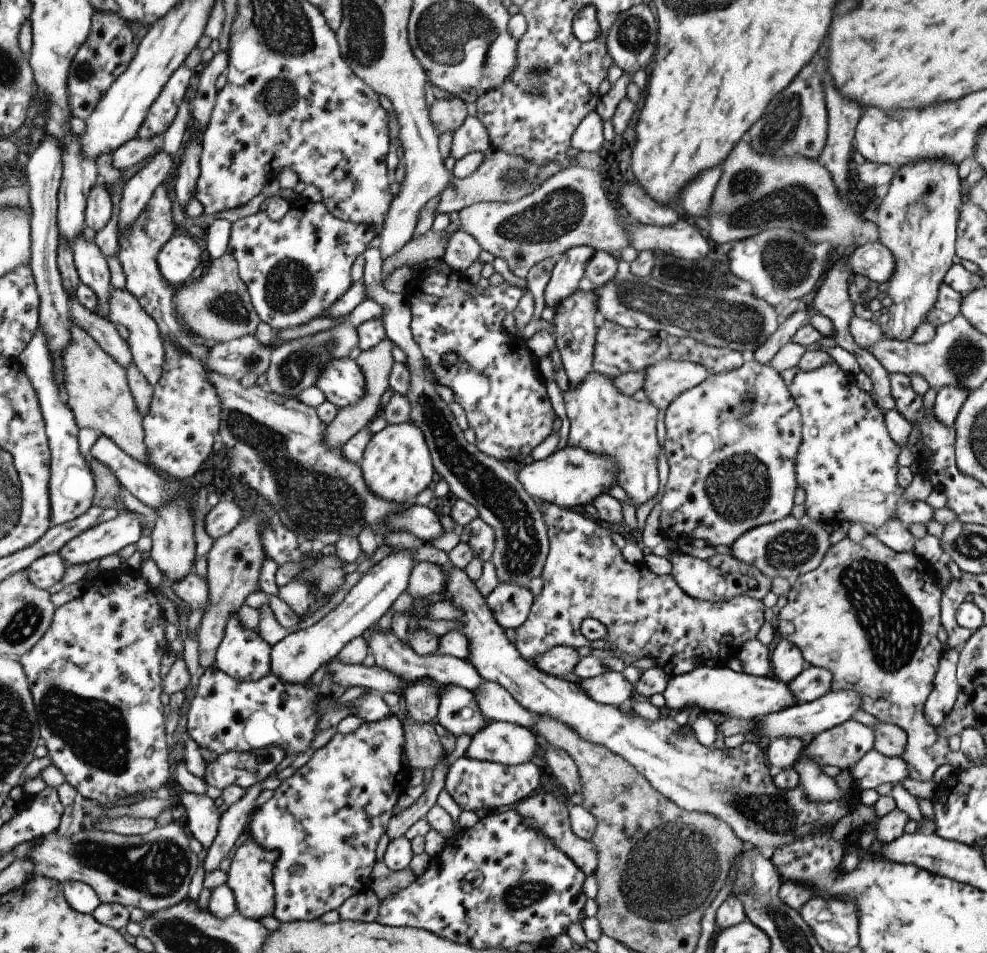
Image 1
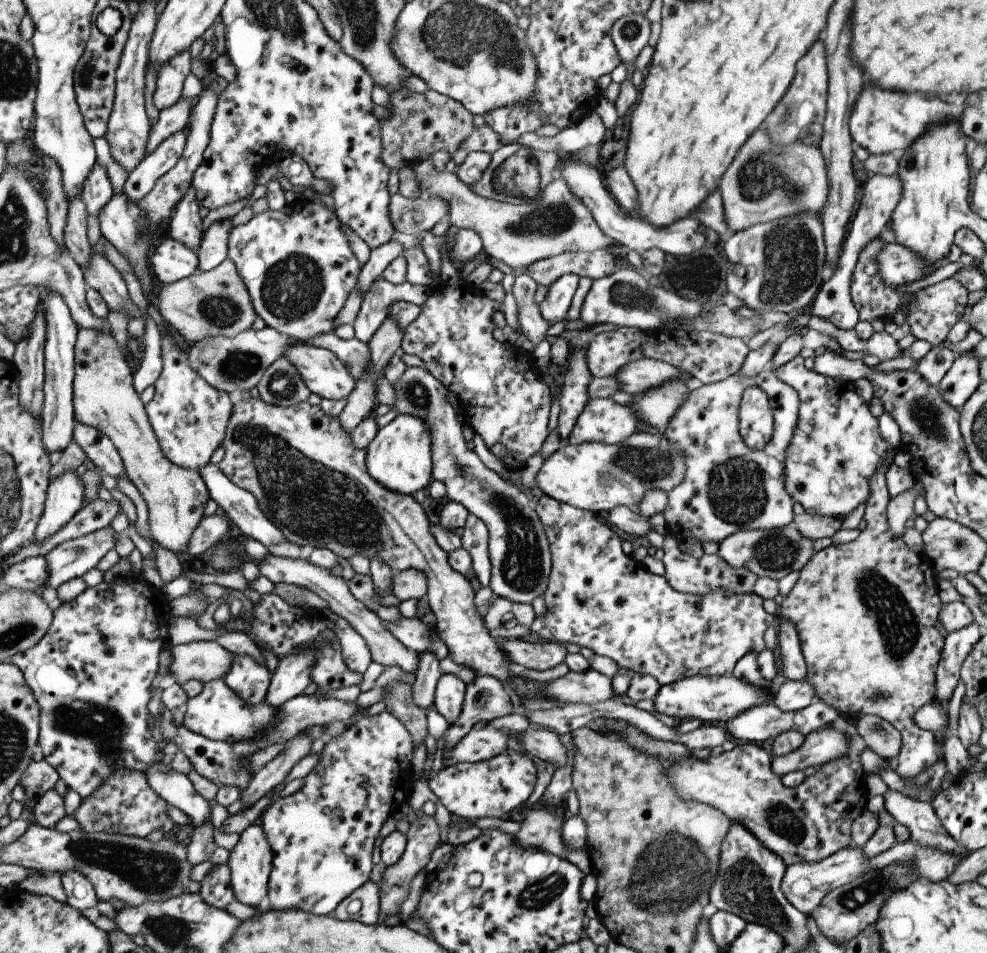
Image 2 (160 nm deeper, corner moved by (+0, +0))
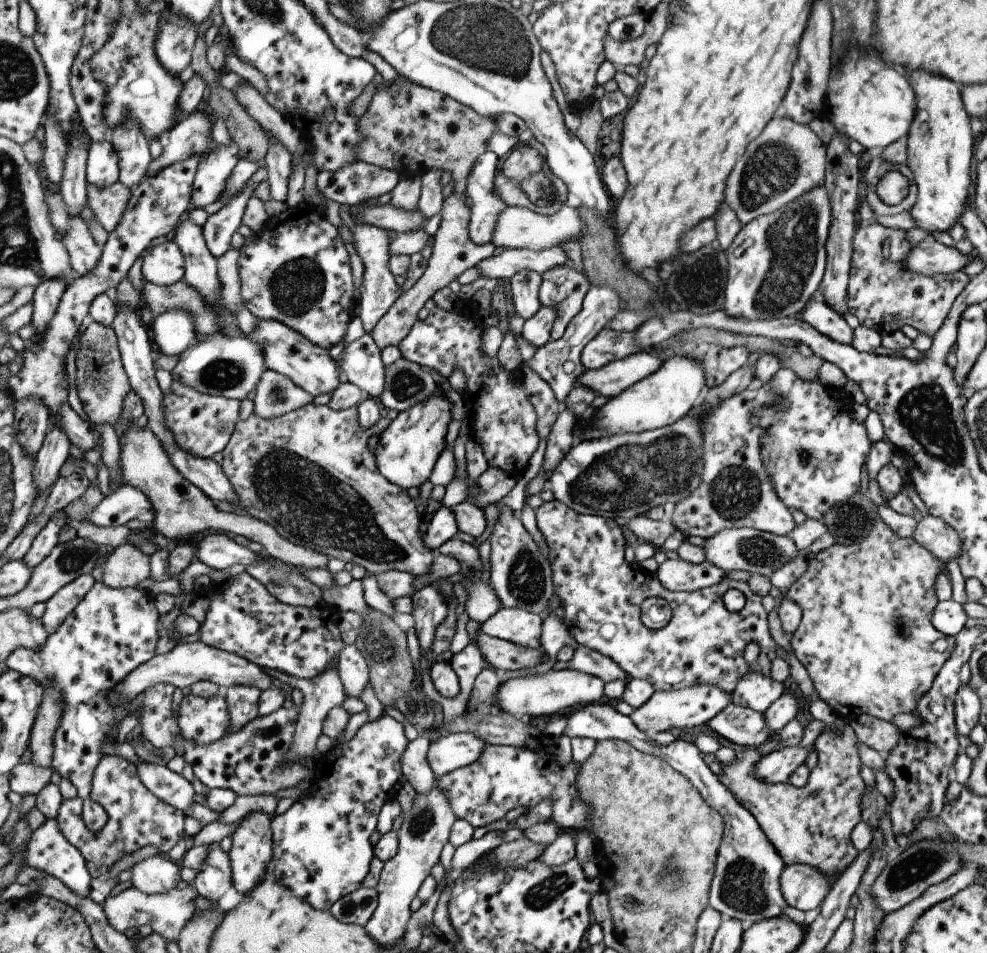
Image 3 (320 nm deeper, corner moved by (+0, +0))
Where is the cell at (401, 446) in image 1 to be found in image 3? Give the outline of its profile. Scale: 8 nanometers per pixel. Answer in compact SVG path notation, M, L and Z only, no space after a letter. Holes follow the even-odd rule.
M441 389L430 394L425 400L397 416L380 432L378 444L372 450L376 460L376 470L390 483L402 489L418 487L429 478L439 453L444 450L447 424L452 419L451 403Z

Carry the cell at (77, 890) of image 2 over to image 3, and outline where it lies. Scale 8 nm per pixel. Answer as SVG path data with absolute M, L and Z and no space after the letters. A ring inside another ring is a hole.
M47 819L34 830L28 844L26 860L27 866L61 879L77 896L90 896L93 876L87 868L87 861L83 853L63 834L57 819Z

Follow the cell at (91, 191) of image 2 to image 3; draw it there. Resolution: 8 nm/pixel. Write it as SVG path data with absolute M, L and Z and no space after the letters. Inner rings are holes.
M109 138L90 144L87 176L98 187L108 187L120 180L120 156Z

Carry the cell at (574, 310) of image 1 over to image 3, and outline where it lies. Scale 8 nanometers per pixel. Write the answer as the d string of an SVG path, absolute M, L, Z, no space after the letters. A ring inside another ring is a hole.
M565 406L560 410L558 419L553 423L552 429L546 438L544 457L540 470L550 476L554 472L559 461L572 447L572 430L577 424L578 418Z

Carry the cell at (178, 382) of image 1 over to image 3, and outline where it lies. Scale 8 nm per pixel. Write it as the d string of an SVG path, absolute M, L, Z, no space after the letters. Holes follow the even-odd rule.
M175 377L170 394L165 395L164 398L166 423L175 433L180 447L194 455L211 459L213 454L222 453L225 450L234 435L235 423L238 420L239 402L240 400L237 399L214 397L199 392L197 389L183 384L182 380Z

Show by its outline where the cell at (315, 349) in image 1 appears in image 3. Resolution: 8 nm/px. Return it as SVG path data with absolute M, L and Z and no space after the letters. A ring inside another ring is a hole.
M269 369L261 372L254 389L252 414L264 419L281 416L312 400L308 392L301 390L285 375Z

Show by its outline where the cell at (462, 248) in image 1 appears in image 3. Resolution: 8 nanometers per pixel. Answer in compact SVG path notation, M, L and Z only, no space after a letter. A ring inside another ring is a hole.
M489 150L480 154L473 163L466 180L469 201L469 238L478 245L492 239L498 214L507 208L494 191L494 176L502 158Z

